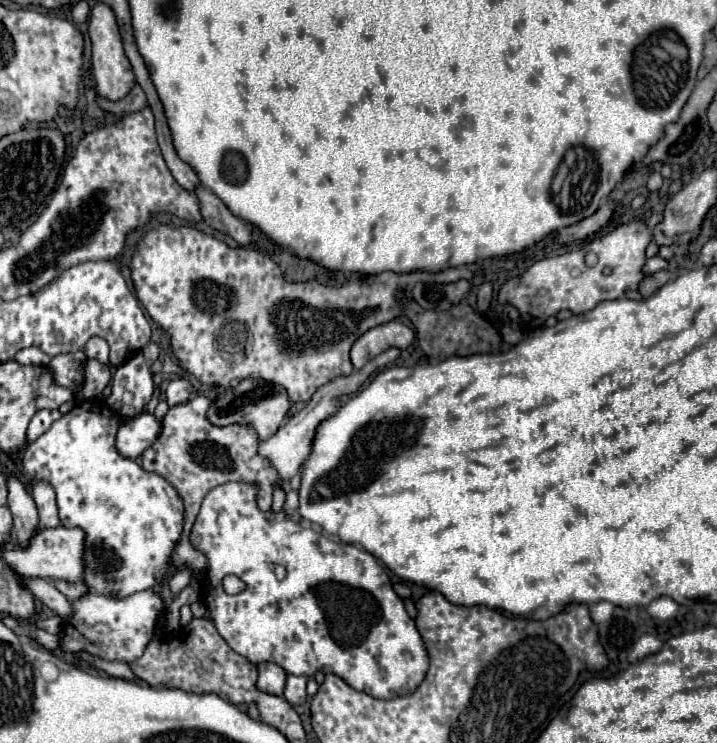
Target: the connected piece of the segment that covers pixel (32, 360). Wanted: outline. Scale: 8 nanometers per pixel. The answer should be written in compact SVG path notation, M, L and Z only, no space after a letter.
M23 348L15 354L13 358L19 364L37 364L37 366L47 366L49 364L49 356L45 352L41 352L39 348Z

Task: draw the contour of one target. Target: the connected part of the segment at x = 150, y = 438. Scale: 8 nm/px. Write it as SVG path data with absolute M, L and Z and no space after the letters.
M143 412L119 426L115 448L121 456L137 460L143 454L143 448L149 448L155 442L155 436L159 436L159 422L151 414Z

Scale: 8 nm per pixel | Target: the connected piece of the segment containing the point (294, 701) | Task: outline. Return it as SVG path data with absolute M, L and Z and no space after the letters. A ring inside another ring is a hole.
M289 676L287 684L285 684L285 700L291 706L305 704L305 700L307 700L305 686L307 686L307 678L305 676Z

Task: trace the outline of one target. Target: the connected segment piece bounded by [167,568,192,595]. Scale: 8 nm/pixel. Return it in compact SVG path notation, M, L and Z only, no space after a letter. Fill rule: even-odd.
M187 568L173 574L173 576L167 580L167 584L169 585L173 594L178 595L189 584L191 574L191 570Z

